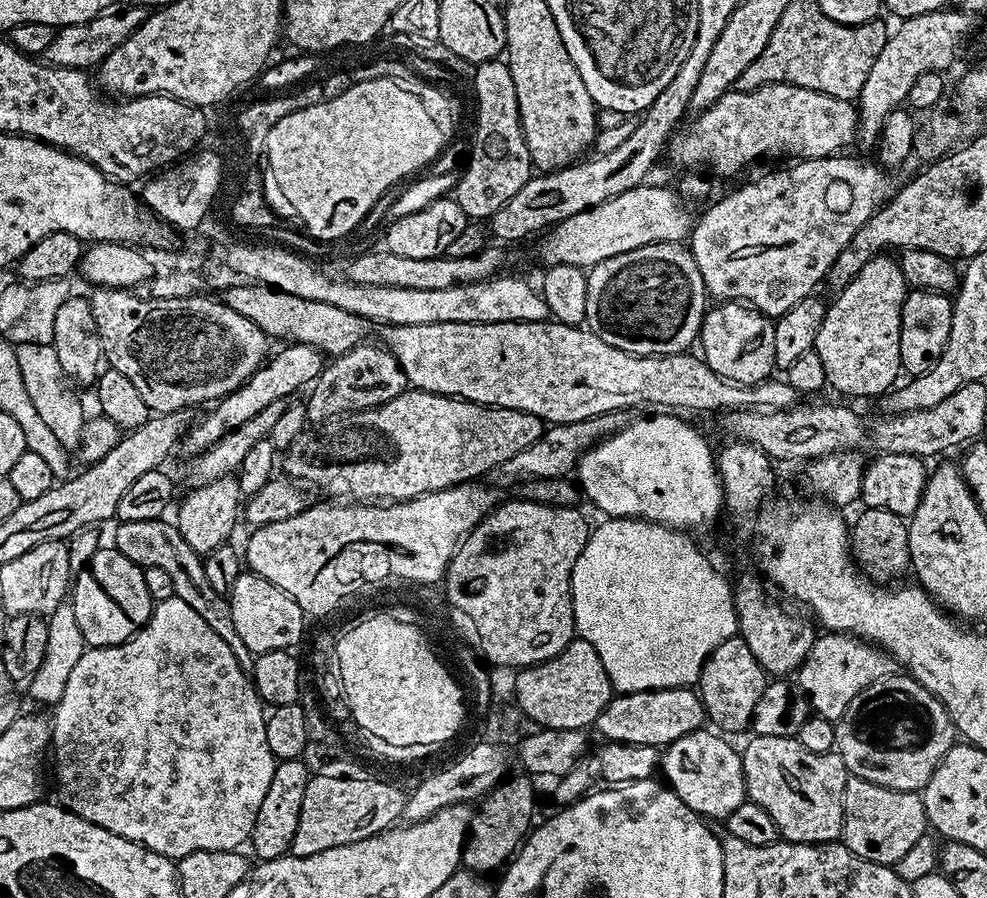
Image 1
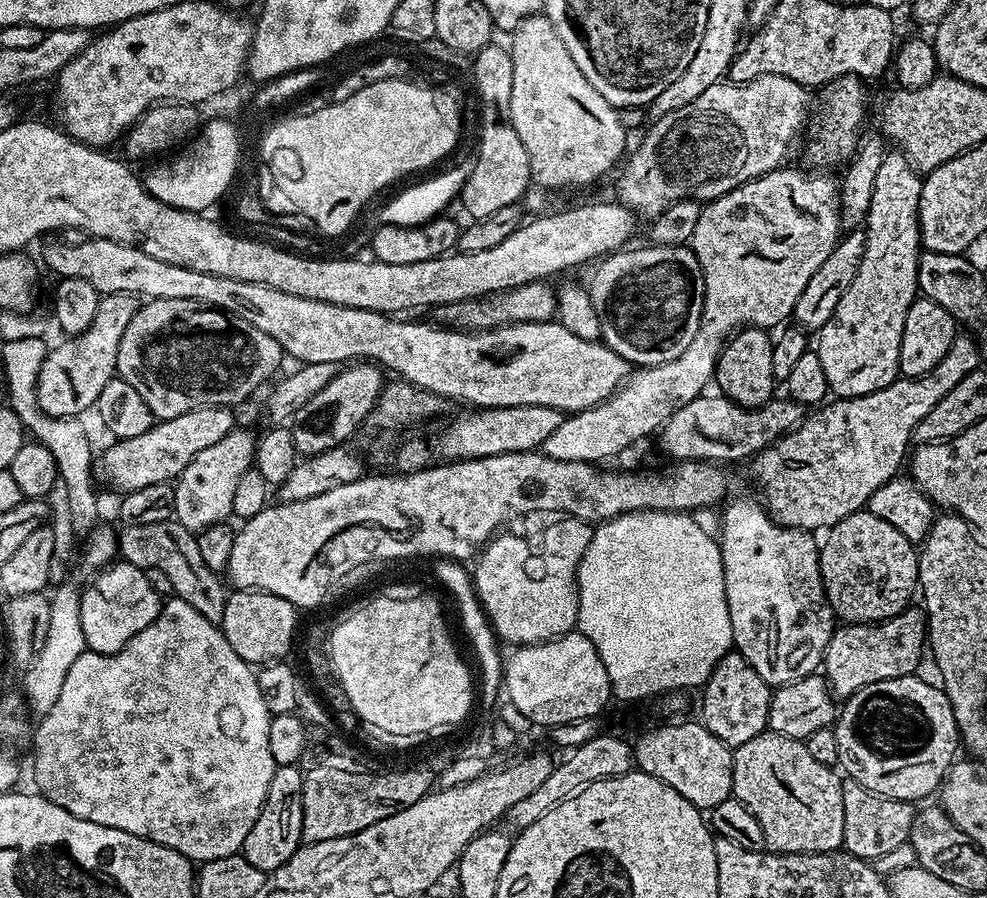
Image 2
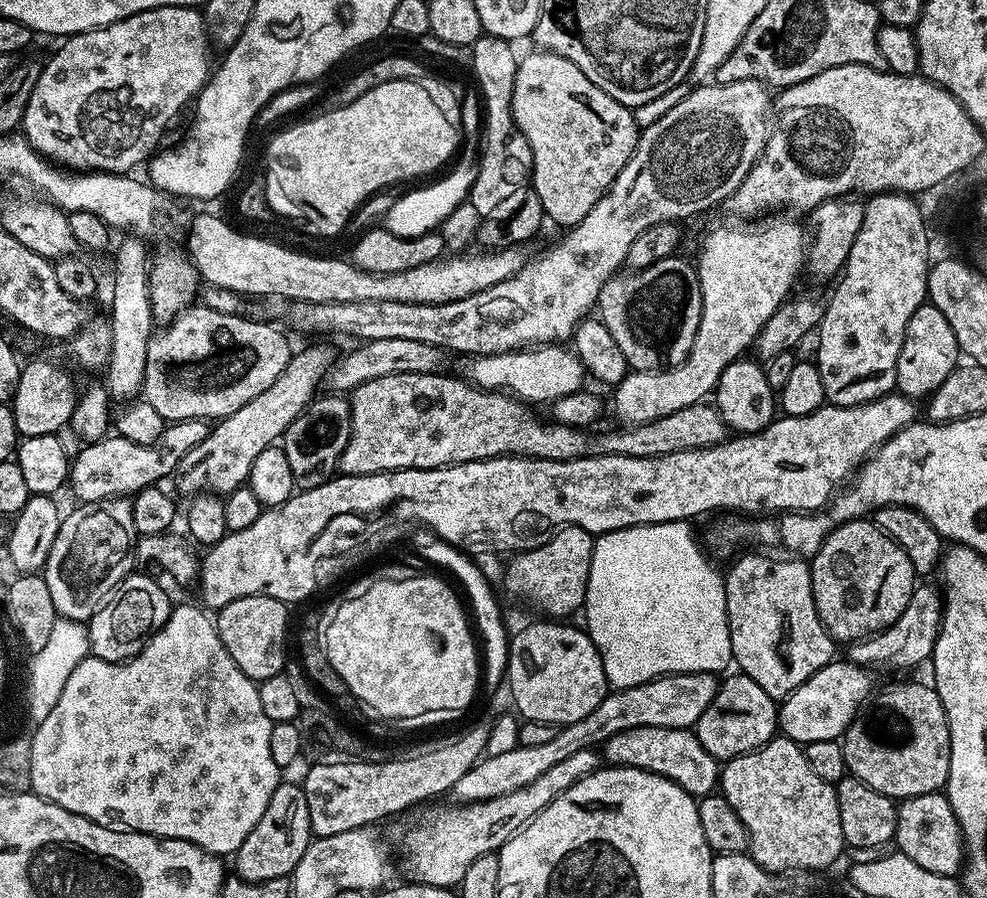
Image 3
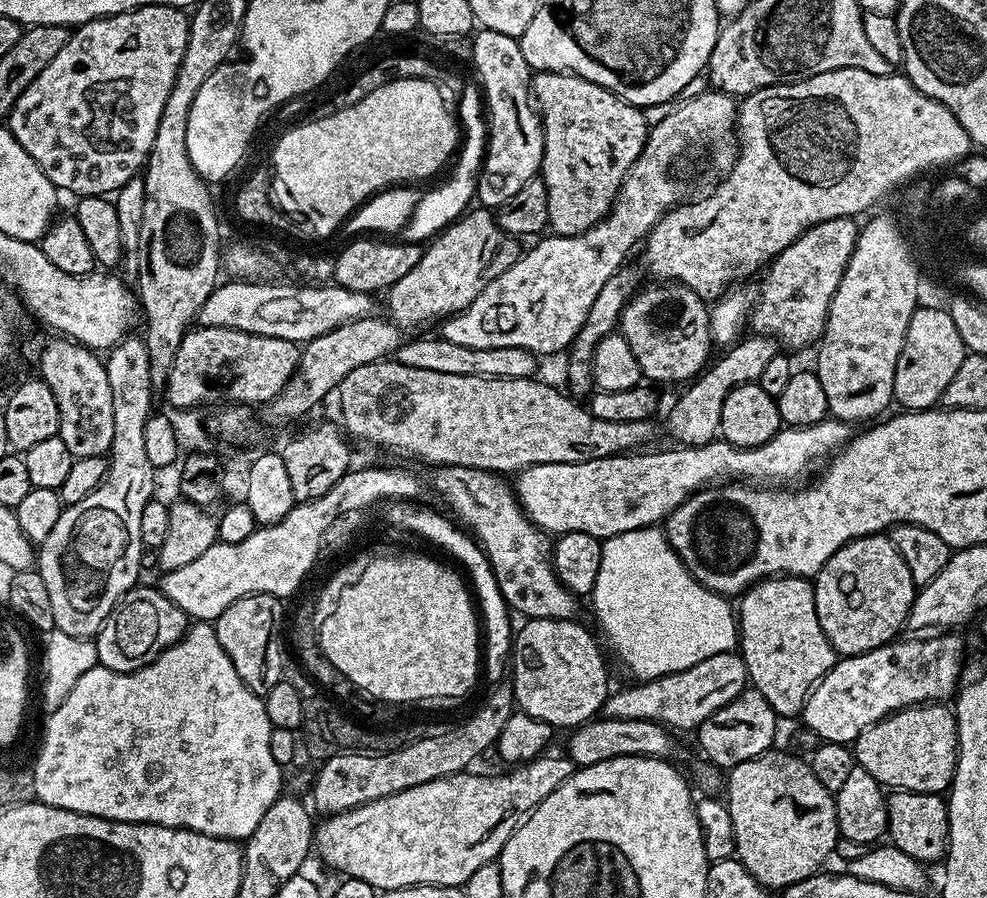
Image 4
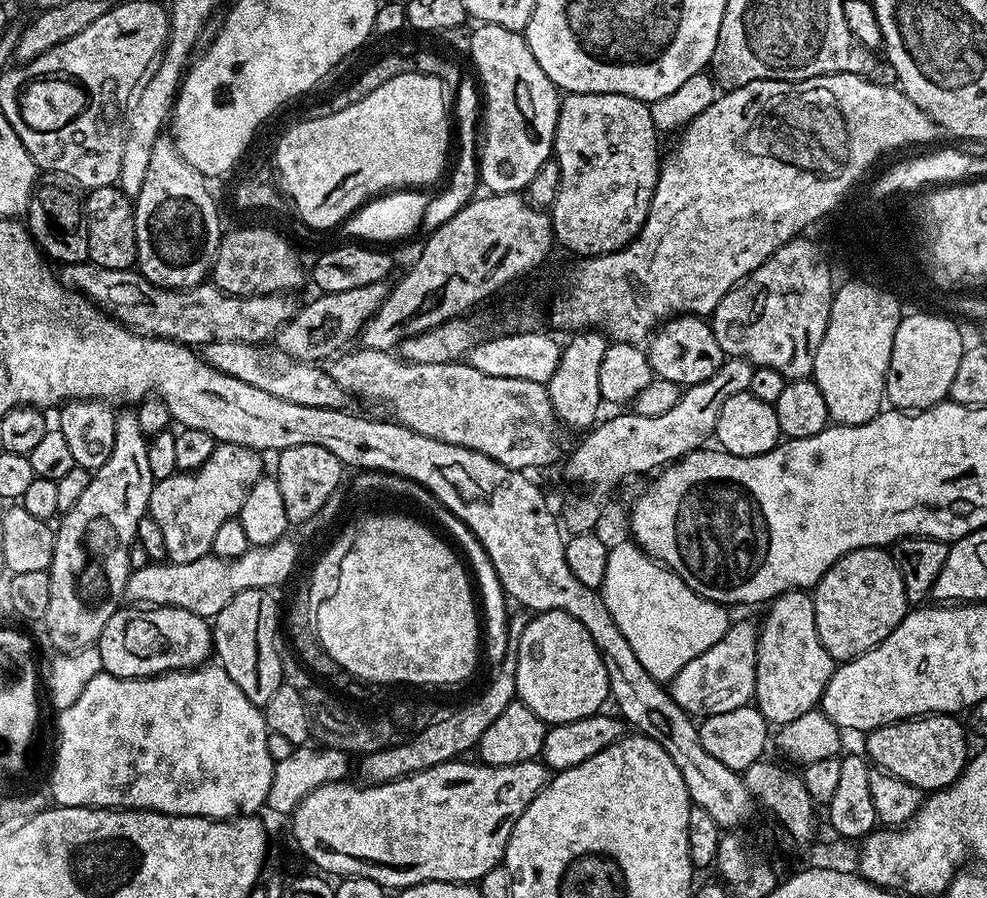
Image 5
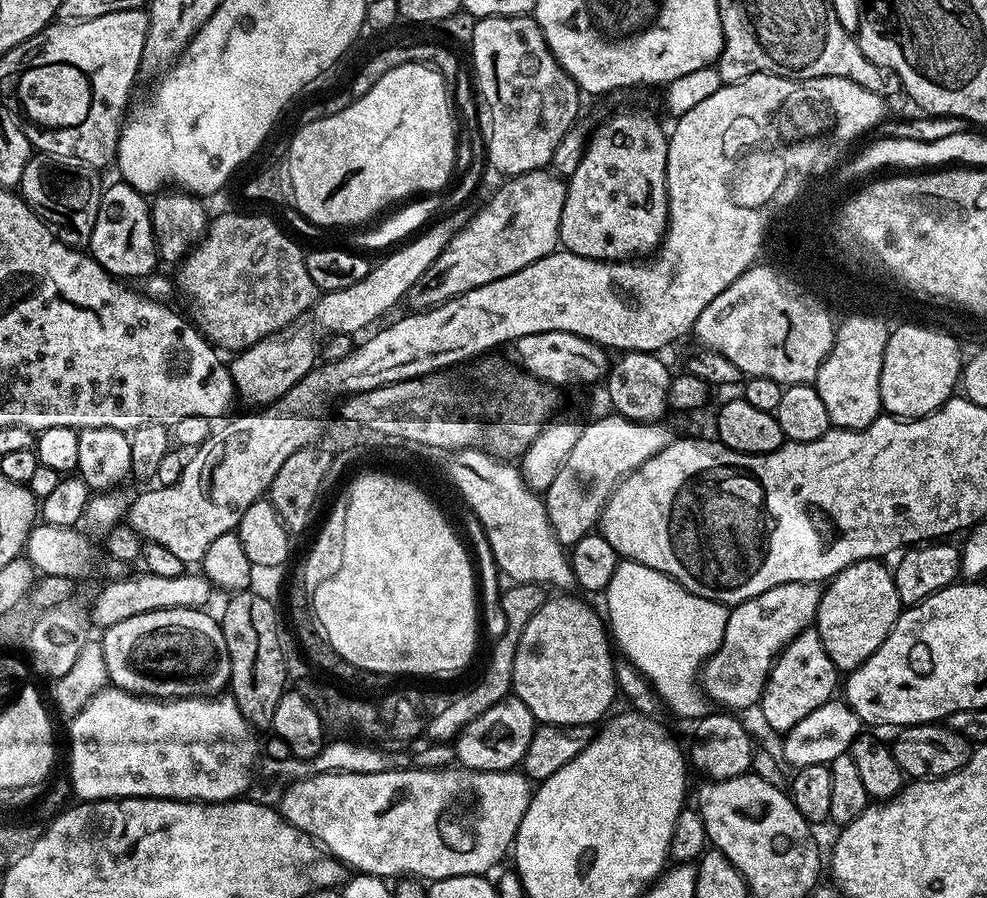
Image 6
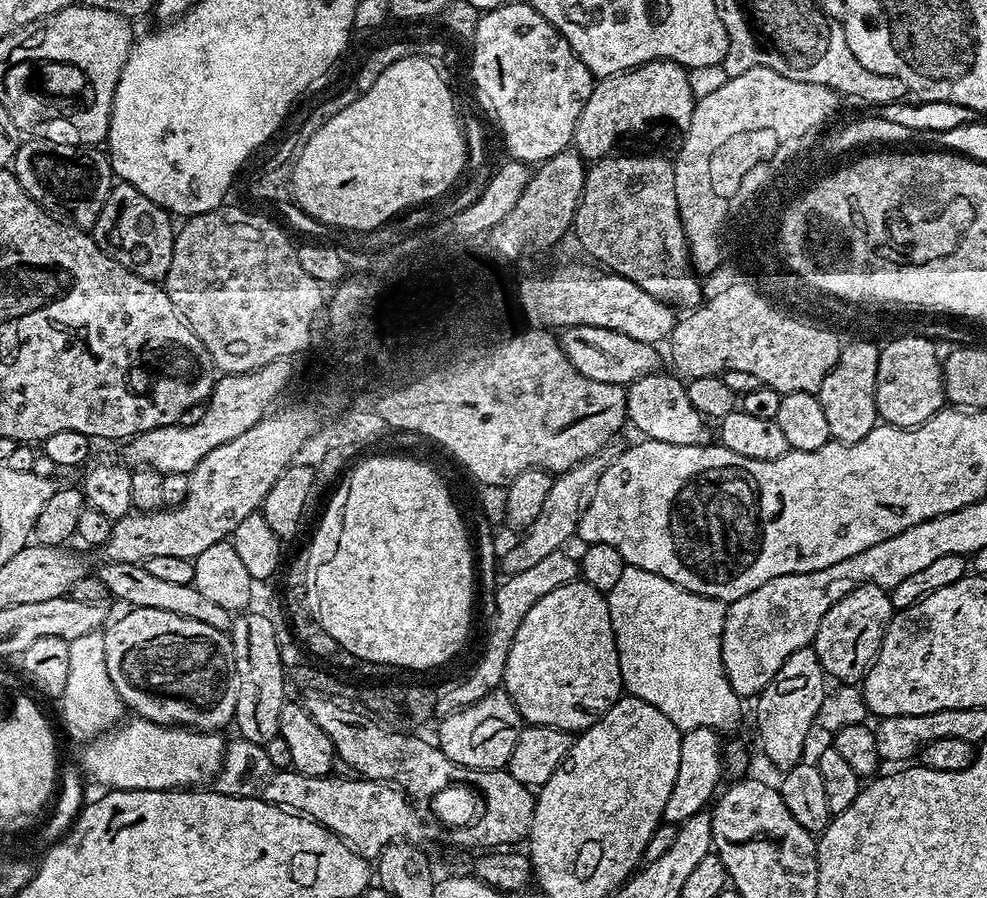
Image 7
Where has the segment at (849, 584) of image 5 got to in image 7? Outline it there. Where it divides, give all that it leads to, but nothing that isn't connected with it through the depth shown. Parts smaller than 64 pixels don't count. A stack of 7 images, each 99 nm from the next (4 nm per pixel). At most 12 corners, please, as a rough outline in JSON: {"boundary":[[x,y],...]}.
{"boundary":[[859,584],[816,631],[825,673],[868,675],[892,621],[891,595]]}

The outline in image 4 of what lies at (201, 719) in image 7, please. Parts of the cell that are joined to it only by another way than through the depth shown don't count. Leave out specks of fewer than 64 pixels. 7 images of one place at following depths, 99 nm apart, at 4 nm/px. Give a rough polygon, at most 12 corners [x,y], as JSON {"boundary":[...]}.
{"boundary":[[135,586],[95,635],[97,661],[136,672],[177,644],[190,617]]}

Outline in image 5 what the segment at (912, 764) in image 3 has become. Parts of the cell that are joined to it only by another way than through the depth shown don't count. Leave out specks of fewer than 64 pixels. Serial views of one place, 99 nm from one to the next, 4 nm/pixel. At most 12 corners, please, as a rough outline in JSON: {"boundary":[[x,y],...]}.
{"boundary":[[952,714],[866,736],[875,767],[925,793],[949,788],[970,759]]}

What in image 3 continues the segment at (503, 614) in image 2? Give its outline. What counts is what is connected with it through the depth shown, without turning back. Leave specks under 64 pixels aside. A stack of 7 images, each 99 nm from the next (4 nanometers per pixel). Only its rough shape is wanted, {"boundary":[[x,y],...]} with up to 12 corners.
{"boundary":[[576,524],[508,564],[504,588],[548,618],[584,607],[596,541]]}

